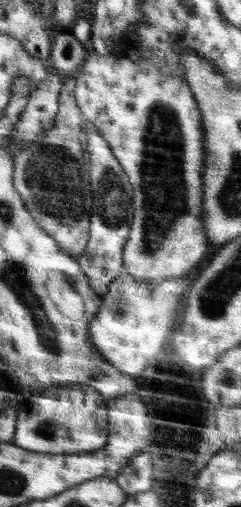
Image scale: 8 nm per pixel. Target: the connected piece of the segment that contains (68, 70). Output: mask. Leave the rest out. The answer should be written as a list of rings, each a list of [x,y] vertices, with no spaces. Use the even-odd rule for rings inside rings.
[[[58,31],[54,34],[53,40],[54,44],[48,61],[50,67],[62,73],[66,80],[68,76],[74,75],[74,71],[85,62],[86,51],[76,37],[68,35],[68,31]]]

